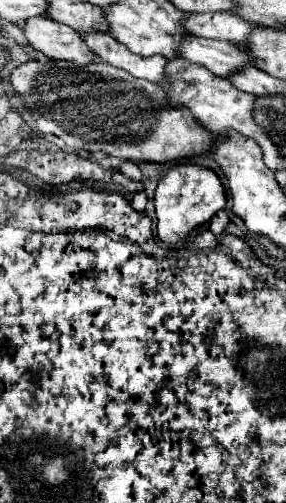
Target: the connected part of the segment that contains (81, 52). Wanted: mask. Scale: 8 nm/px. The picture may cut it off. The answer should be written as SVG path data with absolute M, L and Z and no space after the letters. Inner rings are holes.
M33 17L23 27L29 43L51 59L71 61L77 67L89 65L95 57L83 37L67 25L47 17Z

